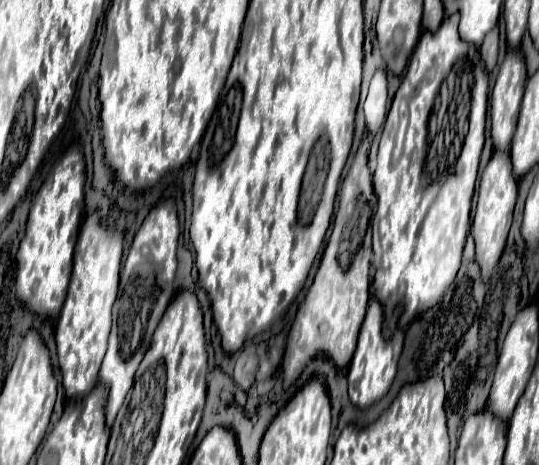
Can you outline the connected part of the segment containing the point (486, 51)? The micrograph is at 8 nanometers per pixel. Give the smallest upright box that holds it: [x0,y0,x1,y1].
[479,29,499,71]

